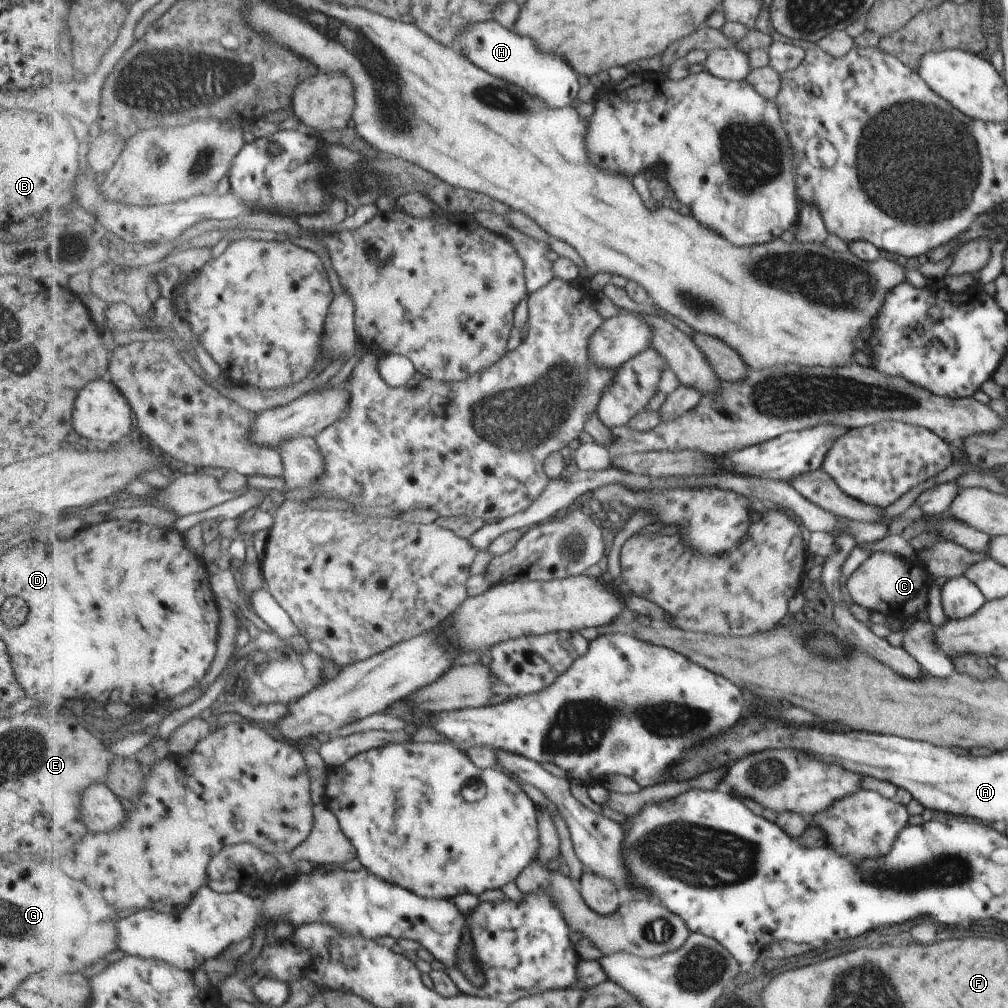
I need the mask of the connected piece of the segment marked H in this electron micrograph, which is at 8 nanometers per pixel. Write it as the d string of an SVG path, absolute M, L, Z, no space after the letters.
M483 21L462 29L458 33L458 44L463 54L479 68L521 87L551 108L569 107L579 96L579 74L567 58L553 51L542 51L533 37L521 36L519 31L509 30L498 21Z

